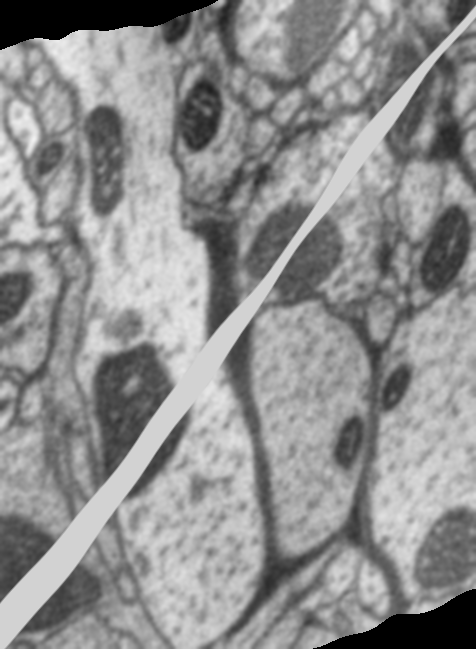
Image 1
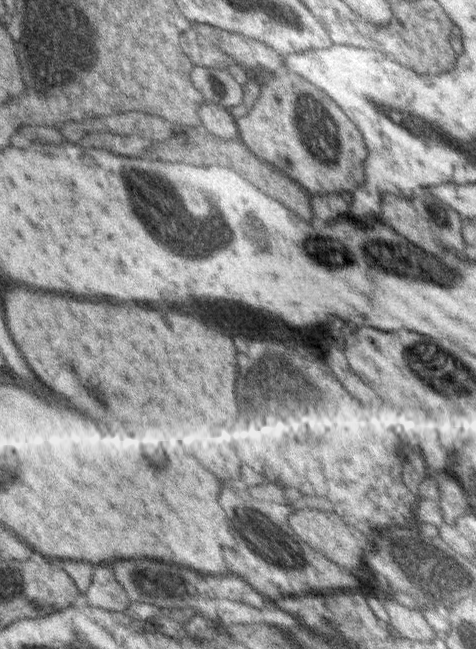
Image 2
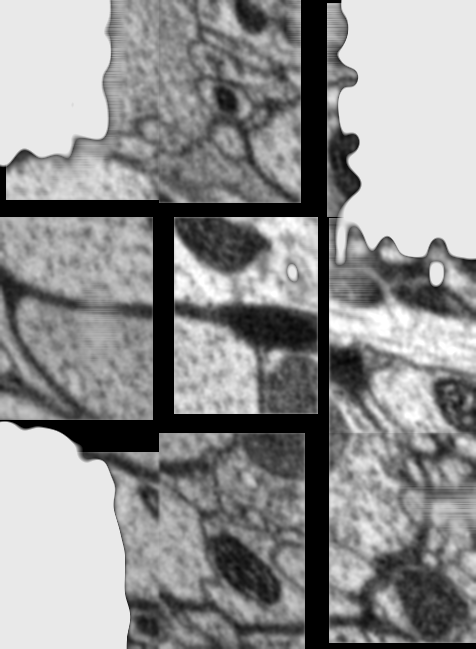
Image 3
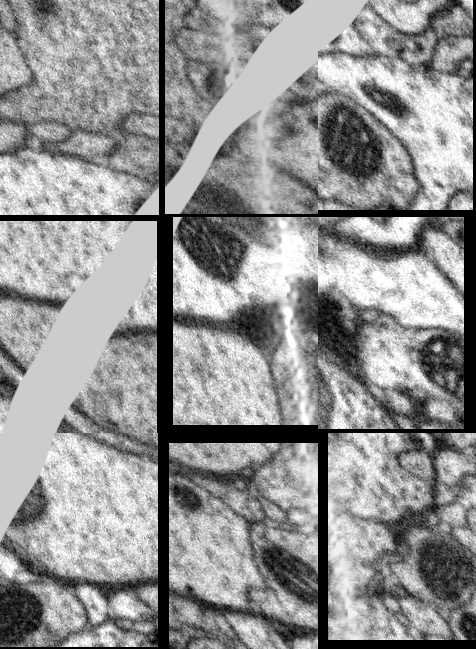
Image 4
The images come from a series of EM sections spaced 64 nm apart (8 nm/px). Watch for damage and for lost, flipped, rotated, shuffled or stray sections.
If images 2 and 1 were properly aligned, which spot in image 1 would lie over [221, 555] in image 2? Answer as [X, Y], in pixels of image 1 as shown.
[475, 285]

